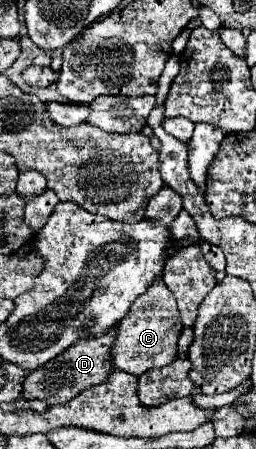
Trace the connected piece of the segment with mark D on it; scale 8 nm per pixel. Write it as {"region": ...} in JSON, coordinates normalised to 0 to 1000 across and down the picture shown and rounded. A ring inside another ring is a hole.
{"region":[[[434,731],[387,753],[324,753],[277,766],[246,788],[191,802],[176,815],[121,824],[90,851],[90,891],[176,891],[184,900],[254,900],[309,882],[324,869],[418,851],[426,833],[449,824],[434,806],[434,771],[457,753],[457,735]]]}

